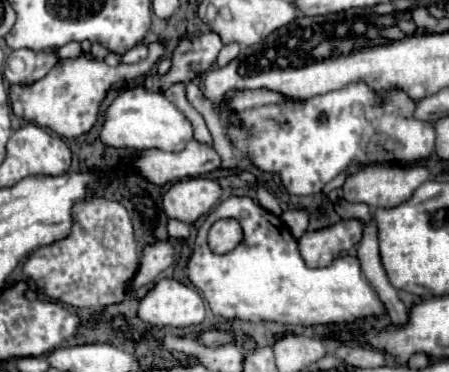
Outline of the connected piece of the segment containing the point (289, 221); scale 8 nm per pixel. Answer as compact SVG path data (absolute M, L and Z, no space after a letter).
M295 208L295 210L287 210L281 214L281 220L289 226L293 238L301 238L309 226L309 216L311 212L307 208Z

